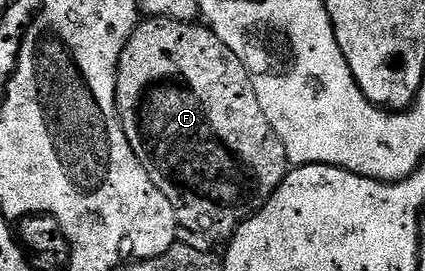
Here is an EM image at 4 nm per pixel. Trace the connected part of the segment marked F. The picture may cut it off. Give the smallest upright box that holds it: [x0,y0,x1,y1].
[117,17,291,242]

